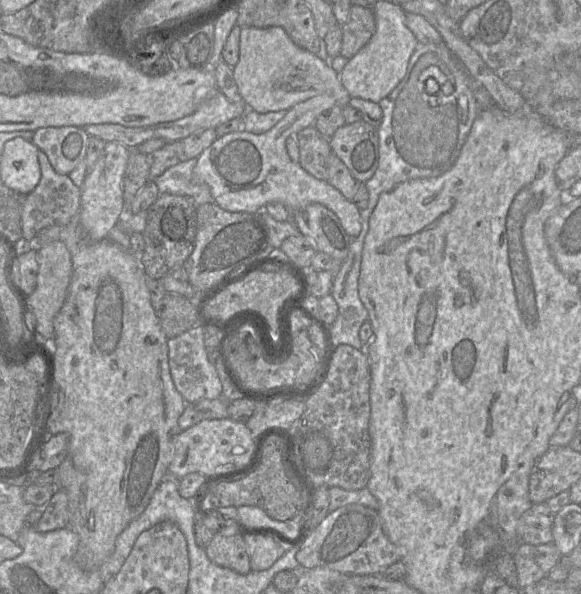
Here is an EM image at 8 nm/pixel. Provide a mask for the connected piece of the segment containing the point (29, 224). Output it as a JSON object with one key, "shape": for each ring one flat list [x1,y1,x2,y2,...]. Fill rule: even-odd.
{"shape":[[38,150,38,162,41,178,34,190,26,195,21,213,22,238,28,241,31,241,44,228,66,225,76,220,80,211,80,188,71,181,68,175,56,173,48,157,41,150]]}

